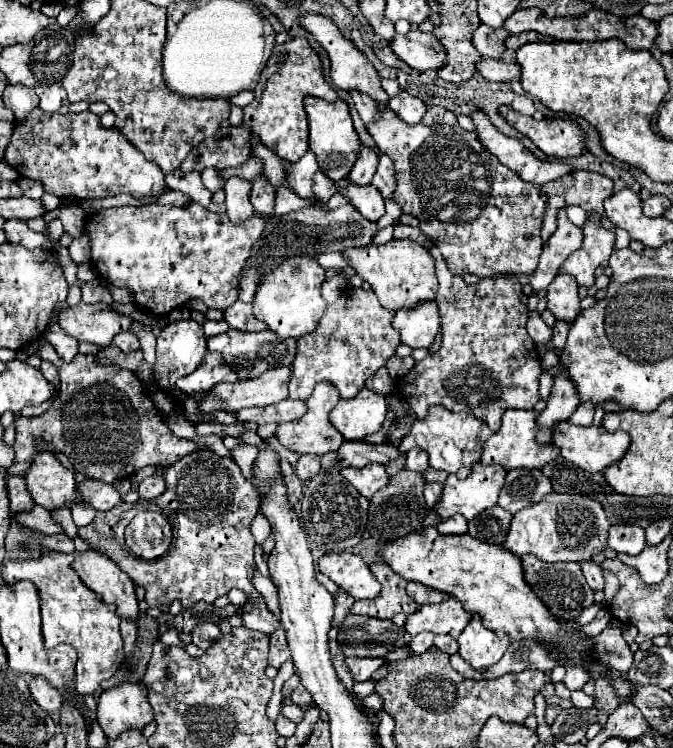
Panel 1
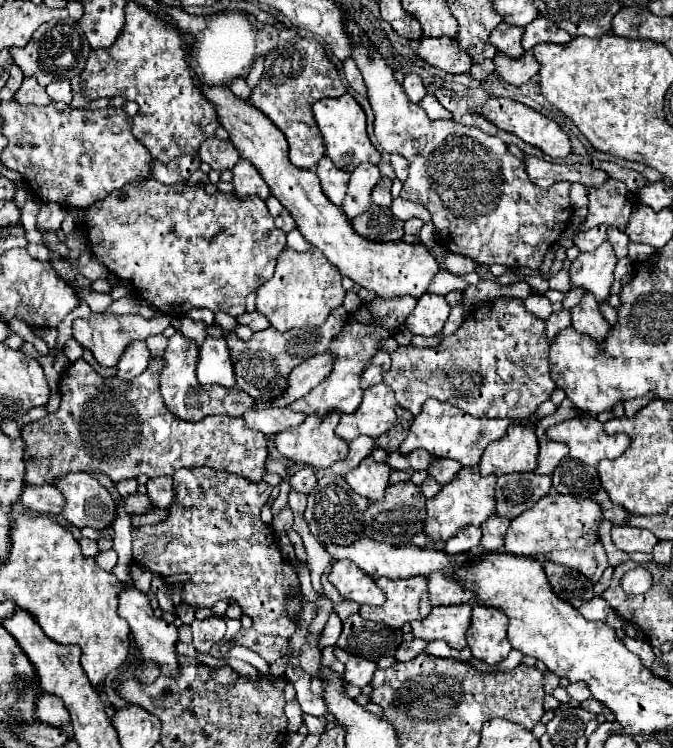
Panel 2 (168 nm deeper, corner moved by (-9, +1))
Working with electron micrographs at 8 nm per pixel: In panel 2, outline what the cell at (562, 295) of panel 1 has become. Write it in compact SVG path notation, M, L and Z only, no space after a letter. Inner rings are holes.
M586 293L582 297L582 301L572 309L572 327L580 333L590 335L598 343L598 347L602 349L602 343L610 331L610 325L602 317L594 295Z

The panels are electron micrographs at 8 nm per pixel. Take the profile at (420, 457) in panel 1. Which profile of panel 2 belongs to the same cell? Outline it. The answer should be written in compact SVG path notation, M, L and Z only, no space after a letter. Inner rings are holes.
M438 459L438 461L432 463L432 467L430 467L428 473L434 475L438 483L446 485L446 483L450 483L450 481L456 479L456 475L458 475L460 469L462 469L462 465L454 463L452 459Z

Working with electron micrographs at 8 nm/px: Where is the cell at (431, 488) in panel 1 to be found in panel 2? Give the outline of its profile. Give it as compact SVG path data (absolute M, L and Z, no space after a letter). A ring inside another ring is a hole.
M428 475L428 477L424 479L424 483L420 485L420 489L422 489L424 497L426 497L426 499L430 499L430 497L434 497L434 495L442 489L442 485L440 485L432 475Z

